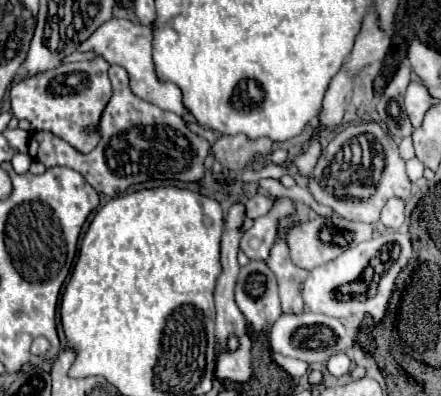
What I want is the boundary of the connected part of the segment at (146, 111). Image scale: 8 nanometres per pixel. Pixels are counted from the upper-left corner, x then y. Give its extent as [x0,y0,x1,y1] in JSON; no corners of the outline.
[28,66,210,198]

